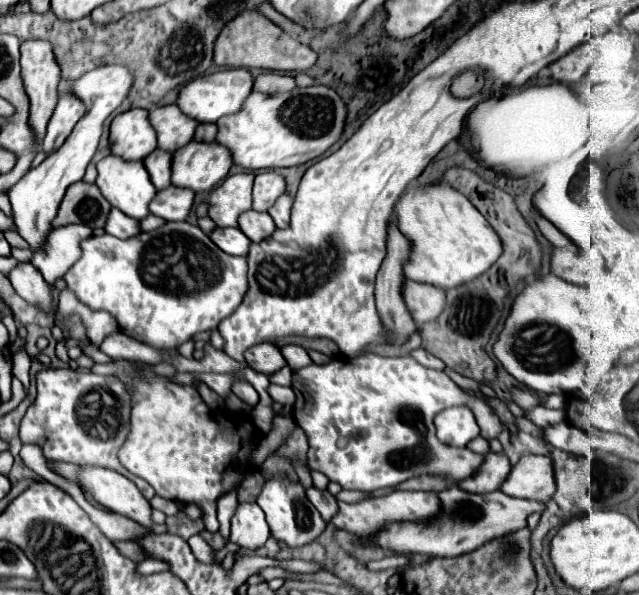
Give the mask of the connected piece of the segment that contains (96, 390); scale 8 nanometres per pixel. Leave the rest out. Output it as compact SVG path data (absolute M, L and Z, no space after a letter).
M44 368L36 376L38 396L28 408L19 426L22 444L42 446L48 460L92 464L110 468L130 478L144 498L152 498L156 492L142 478L130 474L118 460L118 450L124 444L130 428L130 396L124 384L116 376L96 376L90 370L64 370Z

